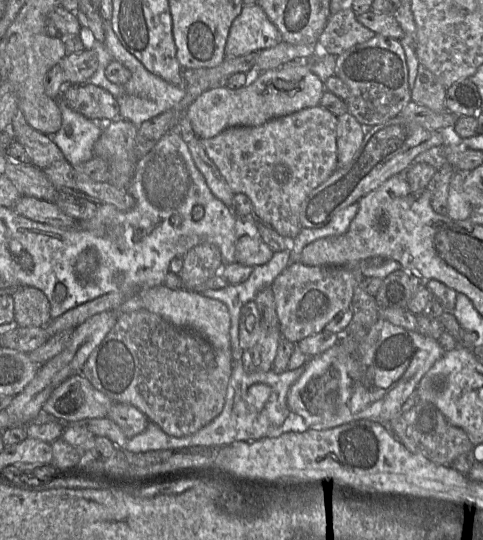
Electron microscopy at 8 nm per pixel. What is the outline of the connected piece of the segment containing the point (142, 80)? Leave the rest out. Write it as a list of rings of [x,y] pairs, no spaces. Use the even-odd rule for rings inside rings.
[[[103,19],[103,27],[105,32],[104,44],[113,59],[123,64],[131,72],[130,79],[123,85],[124,95],[116,98],[120,107],[120,117],[139,126],[143,122],[174,108],[185,96],[186,88],[183,89],[170,84],[147,70],[135,56],[123,47],[114,33],[110,21]]]

